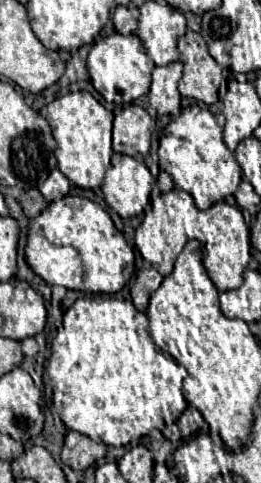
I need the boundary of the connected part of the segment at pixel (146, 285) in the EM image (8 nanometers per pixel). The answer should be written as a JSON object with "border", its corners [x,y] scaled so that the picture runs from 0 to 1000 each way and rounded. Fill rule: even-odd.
{"border":[[[567,555],[567,559],[536,559],[506,596],[498,596],[498,609],[506,609],[506,625],[513,634],[536,642],[536,646],[559,646],[567,638],[567,621],[582,613],[582,605],[605,600],[621,584],[621,571],[590,559],[590,555]]]}

